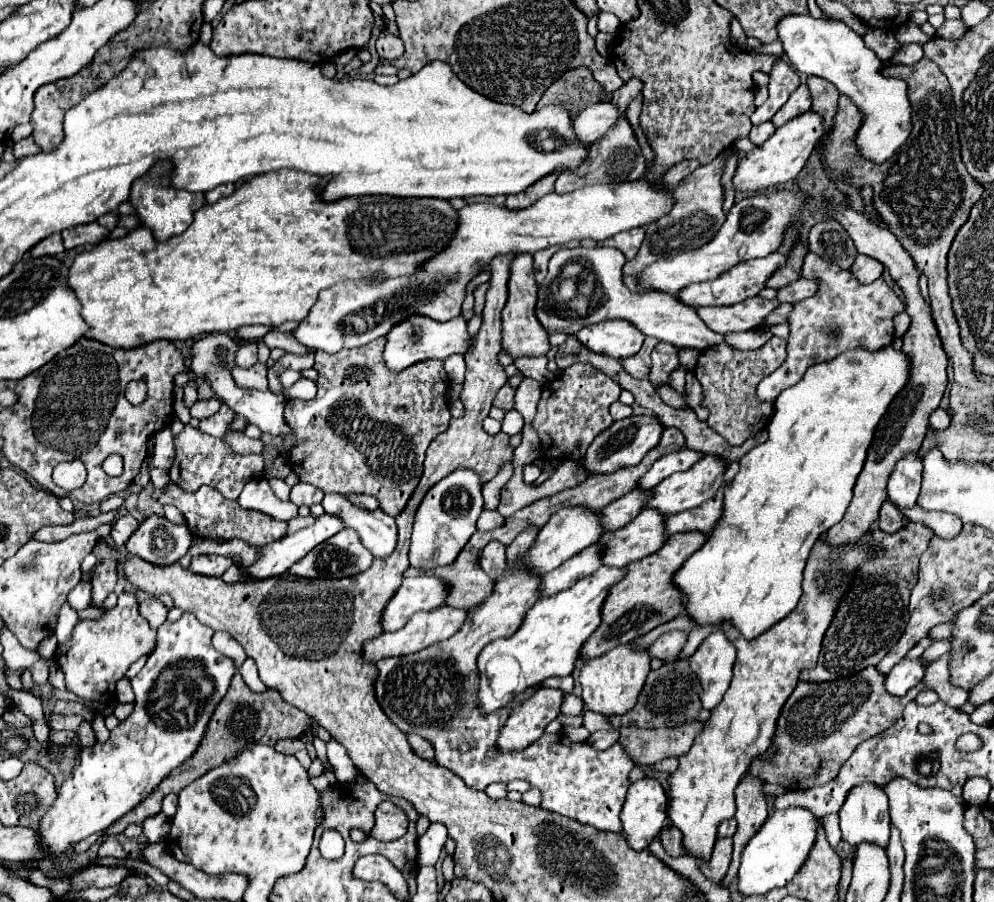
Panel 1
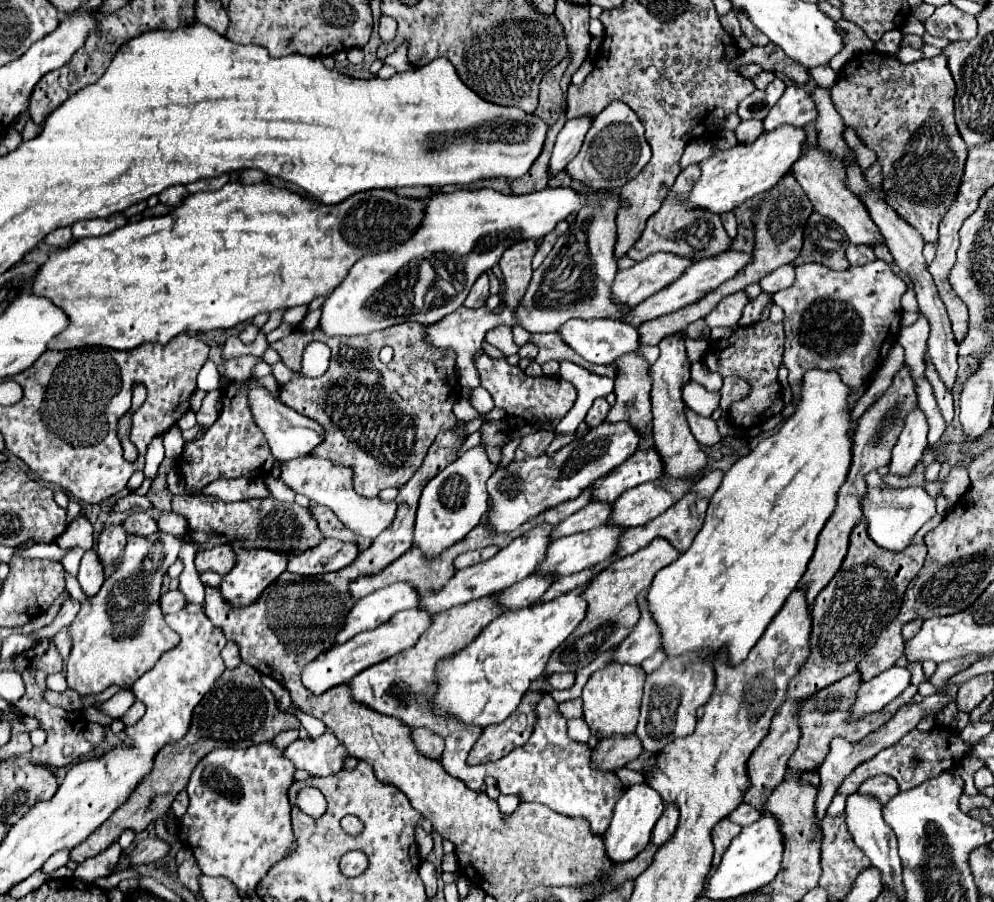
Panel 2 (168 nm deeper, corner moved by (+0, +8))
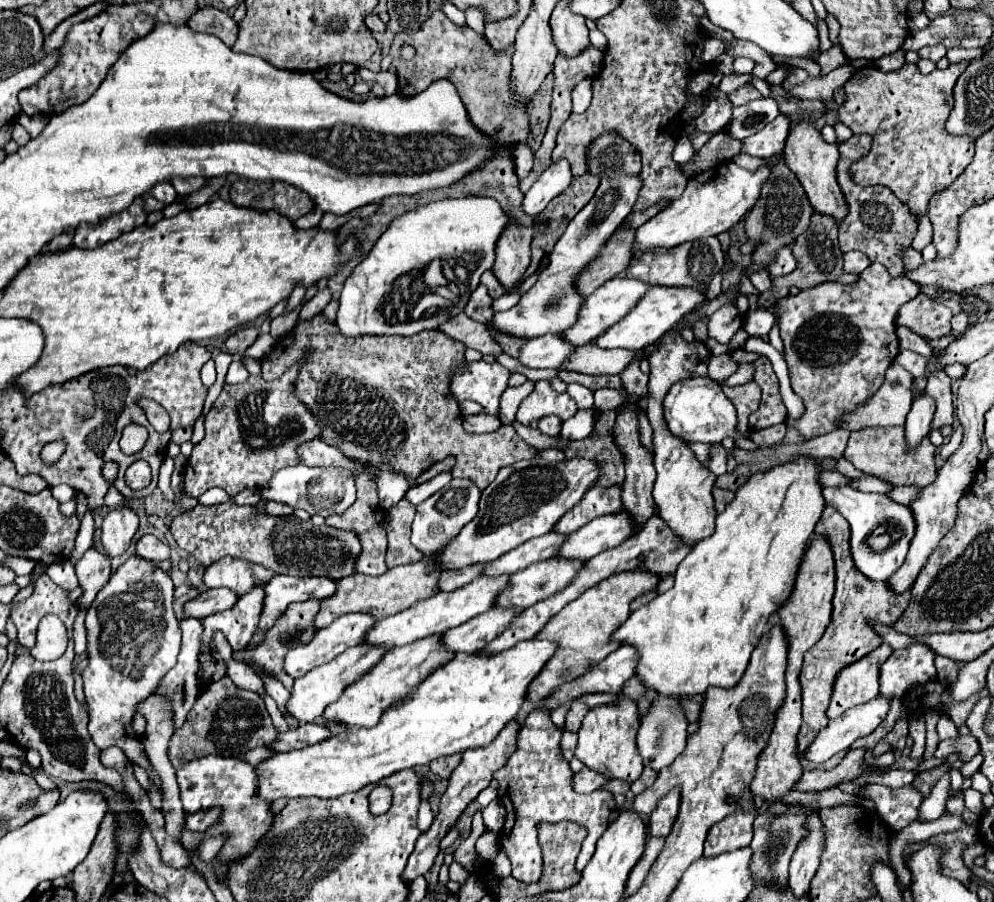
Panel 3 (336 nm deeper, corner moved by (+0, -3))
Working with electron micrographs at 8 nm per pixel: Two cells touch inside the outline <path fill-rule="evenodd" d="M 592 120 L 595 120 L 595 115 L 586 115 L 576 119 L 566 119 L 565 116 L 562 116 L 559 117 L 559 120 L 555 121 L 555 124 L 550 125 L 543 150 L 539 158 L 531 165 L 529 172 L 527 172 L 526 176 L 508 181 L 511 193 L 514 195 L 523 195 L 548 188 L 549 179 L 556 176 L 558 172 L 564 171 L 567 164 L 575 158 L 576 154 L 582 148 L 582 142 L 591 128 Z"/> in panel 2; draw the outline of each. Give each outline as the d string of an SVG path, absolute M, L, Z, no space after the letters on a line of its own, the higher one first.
M586 115L576 119L566 119L566 122L559 132L554 144L553 153L549 164L551 176L564 171L567 164L575 158L582 148L585 135L589 132L595 120L595 115Z
M562 116L559 117L559 120L555 121L555 124L550 125L543 145L543 150L540 153L539 158L531 165L529 172L527 172L526 176L508 181L511 193L514 195L523 195L548 188L549 179L552 178L549 169L551 155L557 136L565 122L566 117Z

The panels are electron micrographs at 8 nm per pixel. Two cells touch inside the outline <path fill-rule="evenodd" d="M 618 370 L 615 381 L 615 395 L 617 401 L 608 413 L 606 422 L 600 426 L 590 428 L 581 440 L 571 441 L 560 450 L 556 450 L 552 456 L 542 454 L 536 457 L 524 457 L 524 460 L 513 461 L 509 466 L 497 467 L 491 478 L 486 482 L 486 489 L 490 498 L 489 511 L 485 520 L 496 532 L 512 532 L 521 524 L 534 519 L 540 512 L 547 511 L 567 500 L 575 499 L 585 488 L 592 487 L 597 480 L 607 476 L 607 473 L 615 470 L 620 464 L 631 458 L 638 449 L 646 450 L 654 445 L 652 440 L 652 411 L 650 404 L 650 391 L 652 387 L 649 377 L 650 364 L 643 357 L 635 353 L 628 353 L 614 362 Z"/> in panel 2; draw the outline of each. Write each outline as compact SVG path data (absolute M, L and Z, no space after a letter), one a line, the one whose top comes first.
M628 353L614 362L618 370L615 381L615 395L617 401L608 413L606 421L608 423L628 423L640 433L639 449L646 450L654 445L652 440L652 411L650 404L650 391L652 387L651 377L649 377L650 364L646 363L643 357L635 353Z
M606 421L590 428L581 440L574 439L556 450L552 456L544 453L513 461L506 468L497 467L486 482L490 505L485 520L496 532L515 531L547 508L577 498L585 488L607 476L637 452L640 439L640 433L631 424Z

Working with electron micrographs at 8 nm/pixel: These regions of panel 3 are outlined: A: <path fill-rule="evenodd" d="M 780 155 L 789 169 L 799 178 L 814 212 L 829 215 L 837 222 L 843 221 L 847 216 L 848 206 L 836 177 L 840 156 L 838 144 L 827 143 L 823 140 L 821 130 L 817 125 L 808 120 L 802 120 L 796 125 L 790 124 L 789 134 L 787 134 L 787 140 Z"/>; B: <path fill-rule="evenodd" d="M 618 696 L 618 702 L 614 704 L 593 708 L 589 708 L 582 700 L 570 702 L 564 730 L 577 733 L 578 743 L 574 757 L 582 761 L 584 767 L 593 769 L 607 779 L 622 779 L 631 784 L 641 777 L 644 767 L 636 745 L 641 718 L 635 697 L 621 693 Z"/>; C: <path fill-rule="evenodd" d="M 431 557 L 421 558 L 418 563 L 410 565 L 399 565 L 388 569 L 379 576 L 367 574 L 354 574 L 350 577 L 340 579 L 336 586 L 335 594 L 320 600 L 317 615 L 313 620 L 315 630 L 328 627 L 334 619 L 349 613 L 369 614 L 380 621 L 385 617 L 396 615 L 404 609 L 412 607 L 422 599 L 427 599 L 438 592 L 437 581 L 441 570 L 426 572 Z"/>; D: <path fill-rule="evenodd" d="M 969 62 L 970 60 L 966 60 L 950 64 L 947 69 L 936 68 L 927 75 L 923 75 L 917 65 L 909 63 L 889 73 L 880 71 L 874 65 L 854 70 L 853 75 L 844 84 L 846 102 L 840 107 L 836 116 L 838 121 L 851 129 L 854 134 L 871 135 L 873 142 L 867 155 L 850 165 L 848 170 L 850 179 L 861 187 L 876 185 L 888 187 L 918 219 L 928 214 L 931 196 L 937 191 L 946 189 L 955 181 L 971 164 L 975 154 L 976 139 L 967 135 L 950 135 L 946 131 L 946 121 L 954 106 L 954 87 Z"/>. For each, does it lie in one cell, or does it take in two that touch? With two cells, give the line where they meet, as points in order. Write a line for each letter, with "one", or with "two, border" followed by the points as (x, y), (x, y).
A: one
B: two, border (590, 708), (583, 716), (578, 732)
C: one
D: one

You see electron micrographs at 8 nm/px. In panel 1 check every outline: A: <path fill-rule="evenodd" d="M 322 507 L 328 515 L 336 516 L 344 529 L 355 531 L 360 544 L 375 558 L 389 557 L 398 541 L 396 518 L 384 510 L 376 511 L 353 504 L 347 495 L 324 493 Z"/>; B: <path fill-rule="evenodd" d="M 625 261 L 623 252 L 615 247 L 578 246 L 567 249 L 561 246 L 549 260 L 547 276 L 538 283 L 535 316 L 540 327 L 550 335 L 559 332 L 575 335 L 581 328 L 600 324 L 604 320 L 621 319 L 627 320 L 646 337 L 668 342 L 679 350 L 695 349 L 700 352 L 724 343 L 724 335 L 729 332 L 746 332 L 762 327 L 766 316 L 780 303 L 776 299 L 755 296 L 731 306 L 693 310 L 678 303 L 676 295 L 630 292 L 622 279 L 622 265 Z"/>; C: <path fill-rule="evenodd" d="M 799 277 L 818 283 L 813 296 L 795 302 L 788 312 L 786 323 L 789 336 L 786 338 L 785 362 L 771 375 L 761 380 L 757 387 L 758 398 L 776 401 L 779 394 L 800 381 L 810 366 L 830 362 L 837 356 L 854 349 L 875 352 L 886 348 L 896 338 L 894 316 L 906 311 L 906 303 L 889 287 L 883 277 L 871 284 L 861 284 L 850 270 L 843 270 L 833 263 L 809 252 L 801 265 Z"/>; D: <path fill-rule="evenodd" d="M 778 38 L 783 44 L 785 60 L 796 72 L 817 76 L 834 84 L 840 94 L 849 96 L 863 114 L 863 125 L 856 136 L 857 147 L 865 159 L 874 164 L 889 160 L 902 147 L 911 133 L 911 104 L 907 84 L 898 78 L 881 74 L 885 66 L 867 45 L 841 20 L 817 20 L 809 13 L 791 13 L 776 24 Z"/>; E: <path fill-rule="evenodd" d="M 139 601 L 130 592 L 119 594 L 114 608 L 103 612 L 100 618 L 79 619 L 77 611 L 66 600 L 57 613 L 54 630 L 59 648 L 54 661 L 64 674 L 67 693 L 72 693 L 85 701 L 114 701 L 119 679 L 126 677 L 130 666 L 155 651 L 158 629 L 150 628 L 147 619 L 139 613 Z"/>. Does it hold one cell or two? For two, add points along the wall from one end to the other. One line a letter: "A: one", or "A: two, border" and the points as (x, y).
A: one
B: two, border (696, 310), (698, 317), (710, 329), (723, 335)
C: one
D: one
E: two, border (80, 619), (72, 628), (70, 636), (59, 646)

